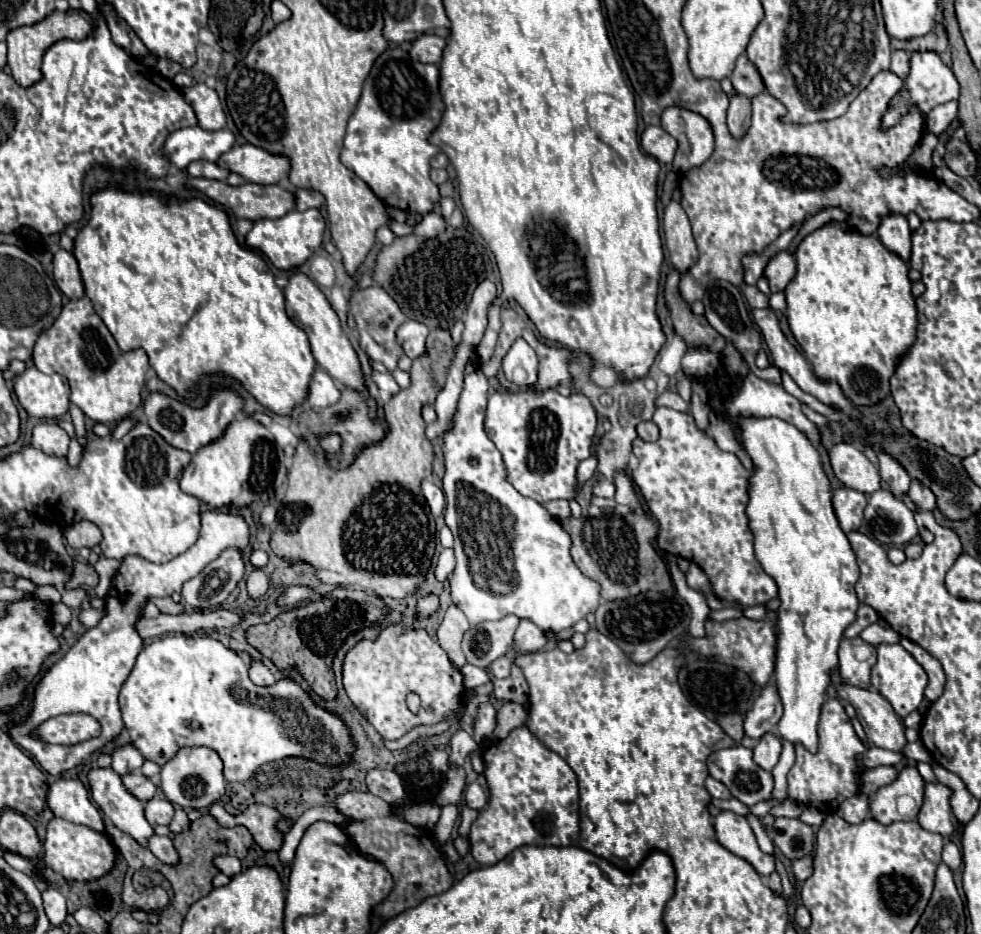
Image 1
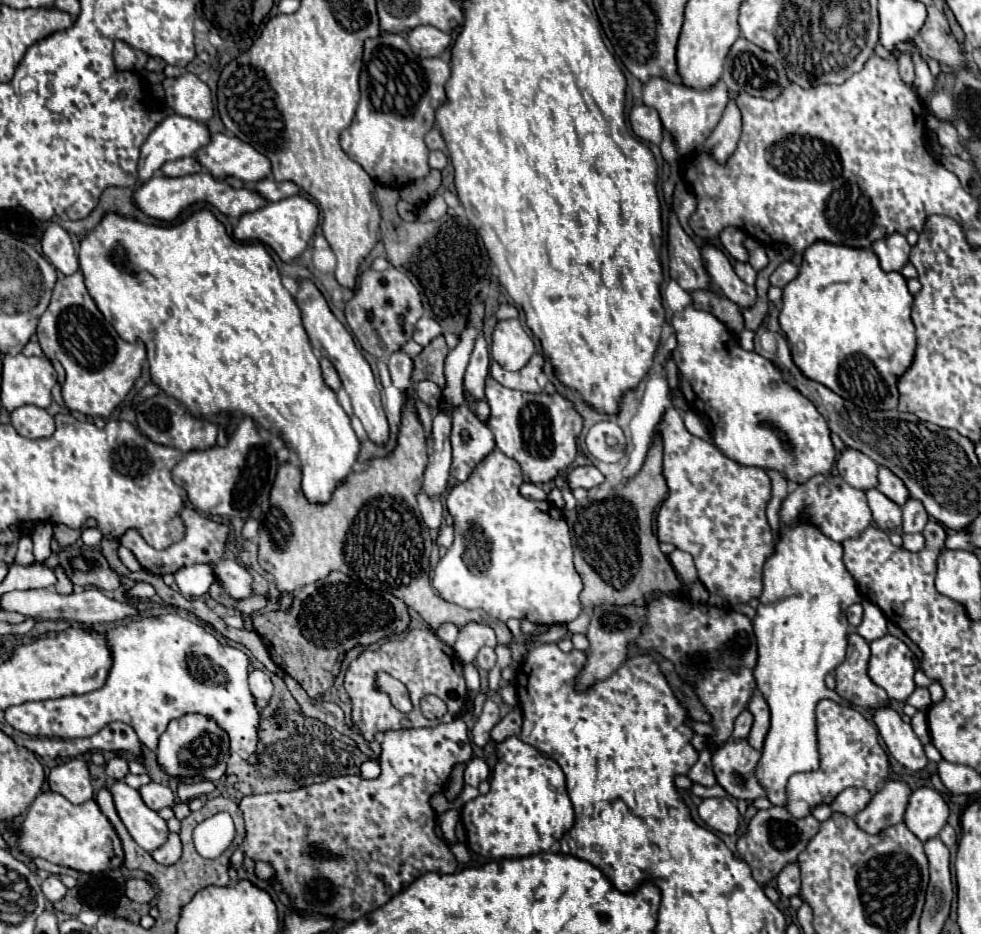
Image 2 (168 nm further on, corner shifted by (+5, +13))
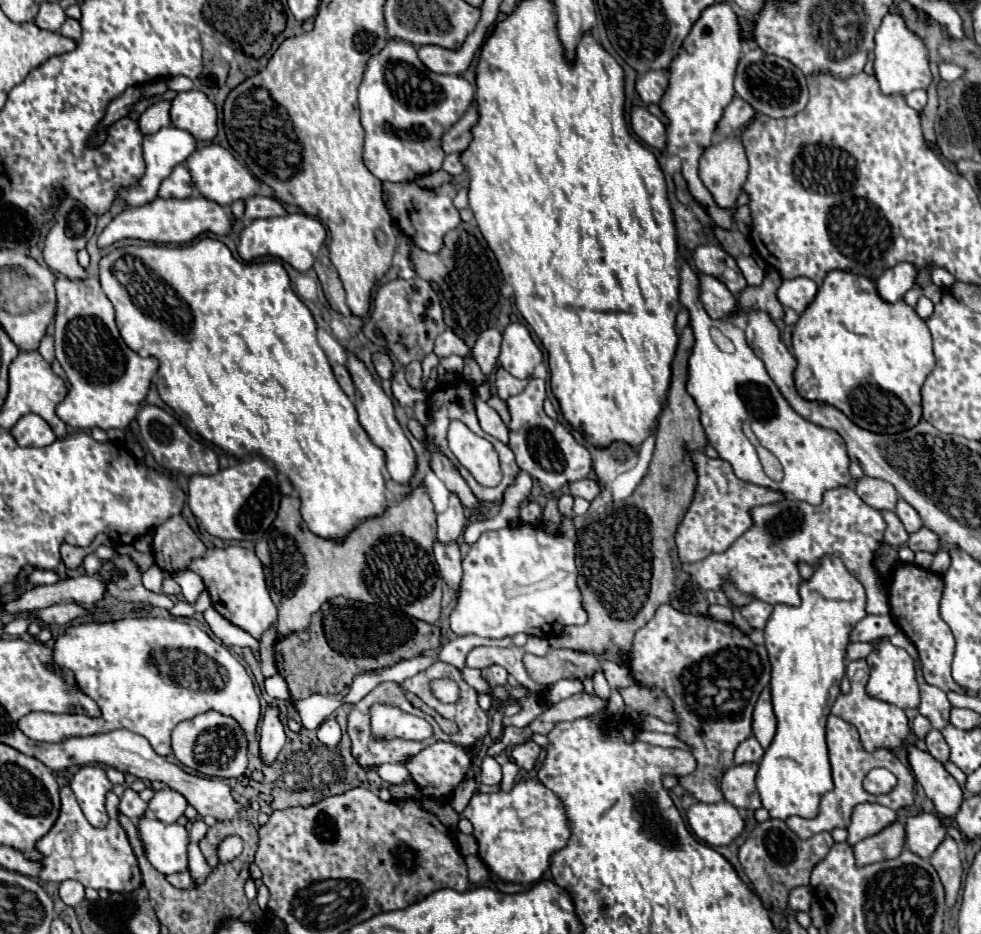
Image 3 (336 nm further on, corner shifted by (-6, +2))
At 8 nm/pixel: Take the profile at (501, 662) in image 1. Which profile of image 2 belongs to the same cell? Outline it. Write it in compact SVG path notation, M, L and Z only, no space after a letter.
M481 648L477 658L475 658L477 666L483 670L491 670L495 666L495 650L493 648Z

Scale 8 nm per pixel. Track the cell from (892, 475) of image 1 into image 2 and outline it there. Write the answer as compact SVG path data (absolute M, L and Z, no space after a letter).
M879 470L879 486L877 486L889 500L893 500L897 506L905 506L905 502L909 500L909 494L905 490L905 486L901 486L899 478L893 478L893 474L889 474L889 470Z

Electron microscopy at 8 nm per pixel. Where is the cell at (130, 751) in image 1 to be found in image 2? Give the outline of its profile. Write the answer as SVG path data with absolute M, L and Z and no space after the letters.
M115 756L113 760L107 762L107 778L109 780L121 780L121 778L127 776L127 772L129 772L129 768L127 768L127 760L125 758Z

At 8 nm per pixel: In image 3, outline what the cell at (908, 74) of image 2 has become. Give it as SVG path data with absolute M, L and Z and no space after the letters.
M916 89L916 91L908 93L908 95L906 95L906 103L908 103L912 109L922 111L924 105L926 105L926 91L924 91L924 89Z

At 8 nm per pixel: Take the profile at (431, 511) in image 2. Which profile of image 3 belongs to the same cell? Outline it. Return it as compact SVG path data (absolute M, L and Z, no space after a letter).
M442 541L434 543L434 557L440 567L442 577L452 589L458 589L458 583L462 579L462 557L458 545L452 541L452 545L444 545Z

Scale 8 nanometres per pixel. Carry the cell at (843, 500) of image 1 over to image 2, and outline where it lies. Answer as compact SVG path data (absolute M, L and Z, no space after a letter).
M817 474L809 482L799 484L789 492L789 496L781 502L779 520L781 520L781 526L795 526L799 522L813 524L827 538L835 542L843 542L849 538L857 538L865 528L869 528L873 522L873 516L871 516L871 508L867 504L865 492L849 486L839 476Z

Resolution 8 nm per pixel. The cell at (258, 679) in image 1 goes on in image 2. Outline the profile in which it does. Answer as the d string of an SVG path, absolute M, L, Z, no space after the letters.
M253 670L249 674L249 688L251 688L251 694L255 696L257 704L269 702L271 696L273 696L273 682L271 682L271 678L269 678L267 672Z

